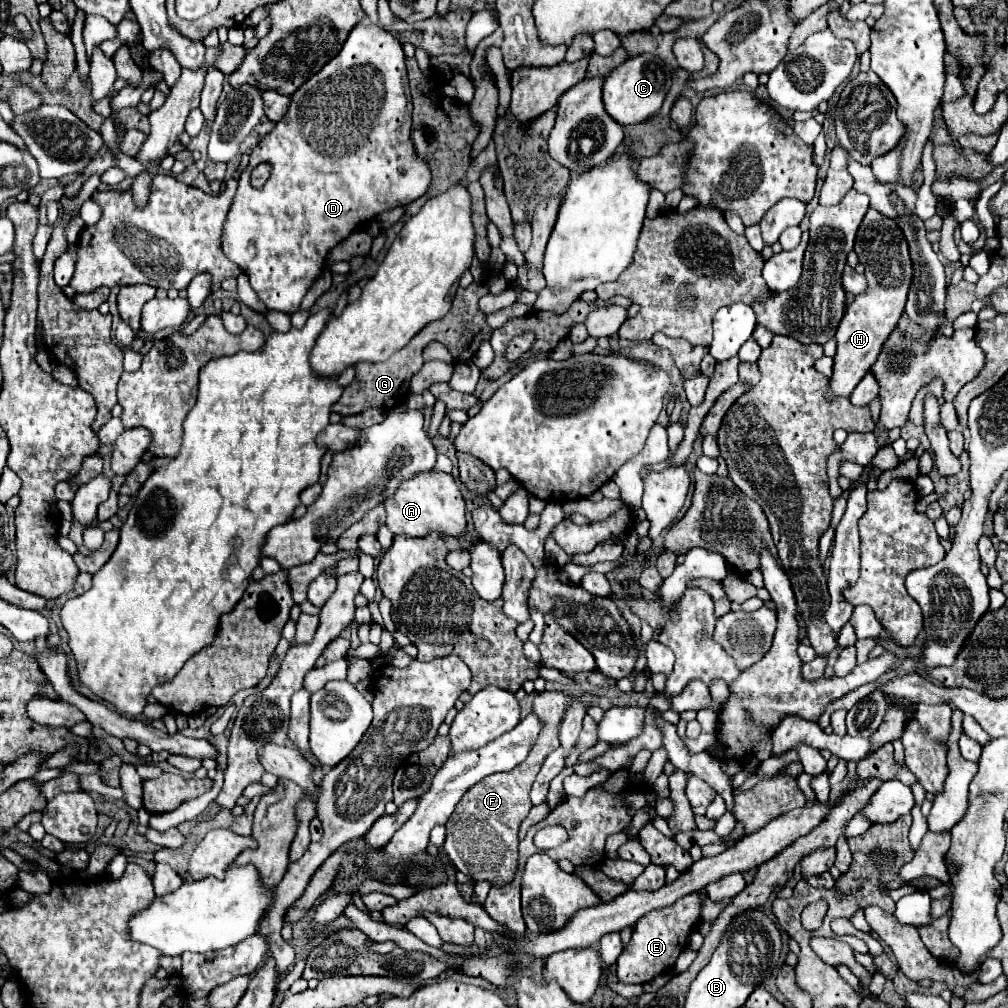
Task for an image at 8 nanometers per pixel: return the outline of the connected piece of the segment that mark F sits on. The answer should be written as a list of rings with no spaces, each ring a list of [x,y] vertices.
[[[546,690],[534,698],[532,710],[540,718],[542,730],[528,758],[510,772],[486,776],[484,780],[480,780],[480,784],[474,784],[462,796],[456,810],[448,818],[444,852],[460,872],[472,874],[474,882],[492,880],[494,886],[502,886],[514,878],[516,862],[518,862],[518,828],[532,808],[532,802],[528,796],[530,788],[546,756],[554,752],[560,744],[558,730],[566,710],[564,694],[558,690]]]

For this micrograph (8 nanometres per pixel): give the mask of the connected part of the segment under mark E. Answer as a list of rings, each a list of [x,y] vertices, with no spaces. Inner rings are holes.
[[[698,894],[684,896],[676,900],[674,904],[670,904],[668,908],[660,908],[640,918],[634,928],[630,944],[626,946],[626,950],[620,954],[616,962],[618,980],[624,984],[644,984],[672,970],[676,958],[688,948],[686,940],[690,932],[698,926],[698,922],[700,922],[700,896]]]

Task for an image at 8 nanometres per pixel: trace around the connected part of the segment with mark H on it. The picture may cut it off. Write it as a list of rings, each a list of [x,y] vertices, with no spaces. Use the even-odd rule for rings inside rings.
[[[870,208],[868,216],[864,216],[864,224],[860,224],[860,232],[856,234],[854,250],[866,268],[864,274],[868,278],[868,290],[856,296],[852,304],[848,304],[846,314],[838,326],[838,350],[834,356],[834,374],[826,392],[828,400],[850,396],[858,382],[864,378],[864,374],[870,370],[870,366],[878,358],[878,352],[882,350],[884,340],[896,328],[904,312],[906,294],[912,282],[912,262],[908,254],[908,244],[904,240],[902,230],[892,218],[886,218],[884,214]]]

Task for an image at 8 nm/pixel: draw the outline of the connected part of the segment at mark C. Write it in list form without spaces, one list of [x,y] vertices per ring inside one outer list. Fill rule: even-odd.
[[[640,54],[640,56],[628,58],[624,64],[614,68],[610,76],[604,80],[604,86],[602,86],[604,108],[622,126],[634,126],[634,124],[646,122],[648,118],[660,112],[662,102],[670,90],[670,84],[672,84],[672,72],[658,56]]]

